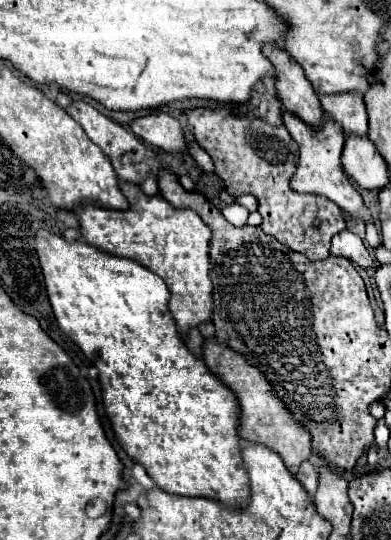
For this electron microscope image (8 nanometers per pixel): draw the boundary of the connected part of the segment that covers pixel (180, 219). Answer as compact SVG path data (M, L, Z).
M121 182L121 190L131 206L125 212L105 210L99 206L77 208L75 214L81 224L81 234L87 244L135 260L161 276L171 292L169 308L177 322L177 330L181 336L187 336L189 330L211 322L213 316L213 286L209 278L211 230L193 210L177 210L159 196L147 198L141 188L135 188L135 184Z

